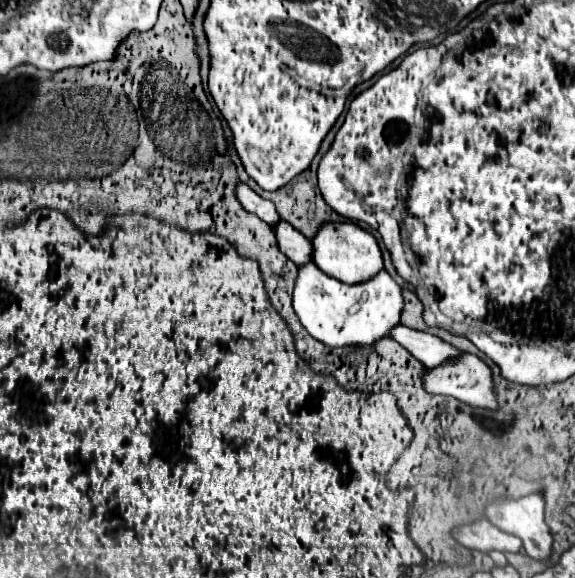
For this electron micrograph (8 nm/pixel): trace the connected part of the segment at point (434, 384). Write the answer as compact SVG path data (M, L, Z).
M462 354L458 360L446 362L438 368L428 368L428 372L424 372L424 388L432 394L444 394L444 396L452 396L458 398L466 404L472 406L480 406L480 408L488 408L488 410L498 410L498 396L496 396L496 388L494 388L494 380L492 380L492 370L476 356L472 354Z

